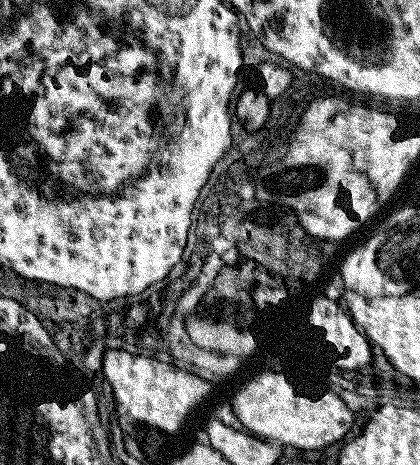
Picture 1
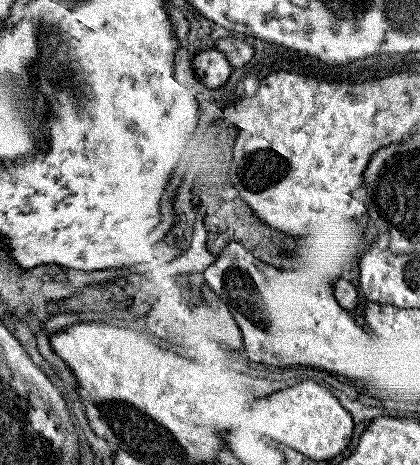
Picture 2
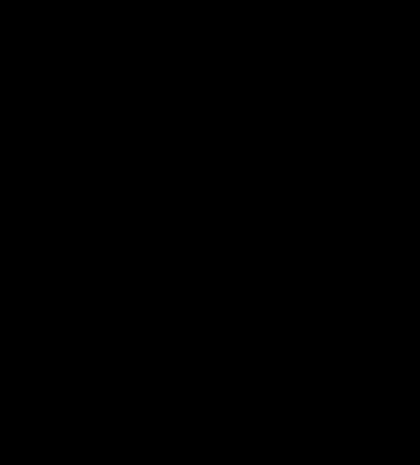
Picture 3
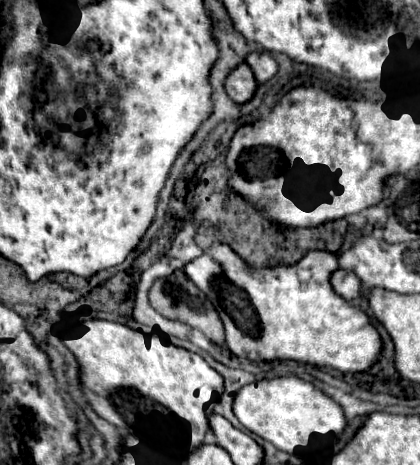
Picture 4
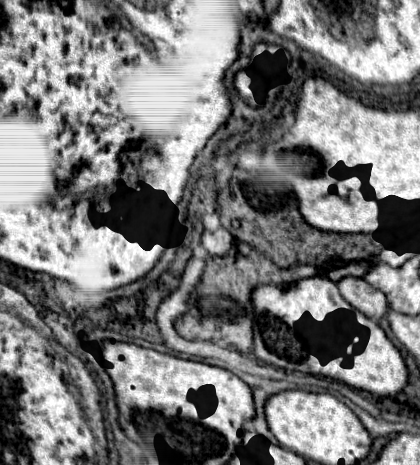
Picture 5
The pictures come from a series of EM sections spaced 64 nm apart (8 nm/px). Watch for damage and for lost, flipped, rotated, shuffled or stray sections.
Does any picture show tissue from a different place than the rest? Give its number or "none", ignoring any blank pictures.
none

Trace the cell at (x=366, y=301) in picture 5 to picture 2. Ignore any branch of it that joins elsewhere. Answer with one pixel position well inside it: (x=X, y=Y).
(x=345, y=294)

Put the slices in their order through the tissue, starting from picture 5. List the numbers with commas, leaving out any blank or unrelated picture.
5, 1, 4, 2

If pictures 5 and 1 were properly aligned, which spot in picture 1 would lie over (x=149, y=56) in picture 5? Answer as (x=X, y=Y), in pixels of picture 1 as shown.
(x=174, y=64)

